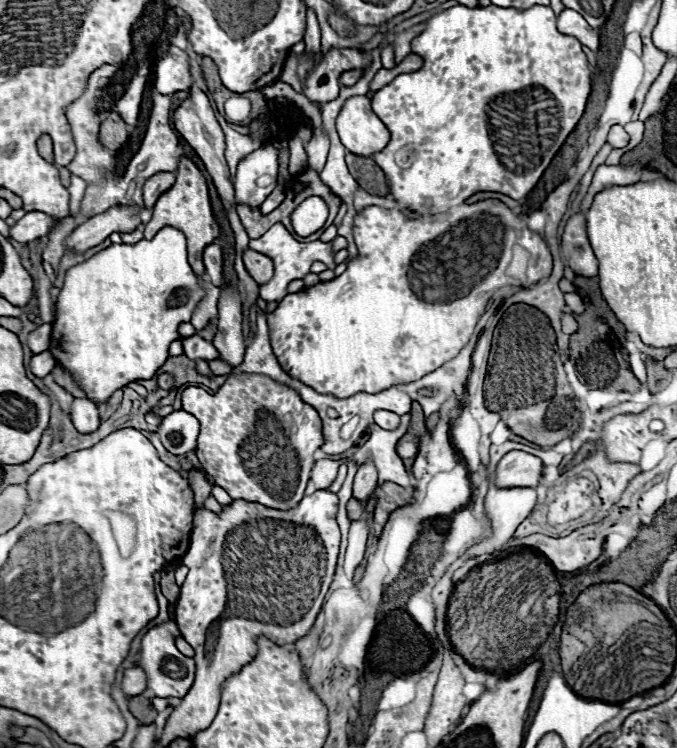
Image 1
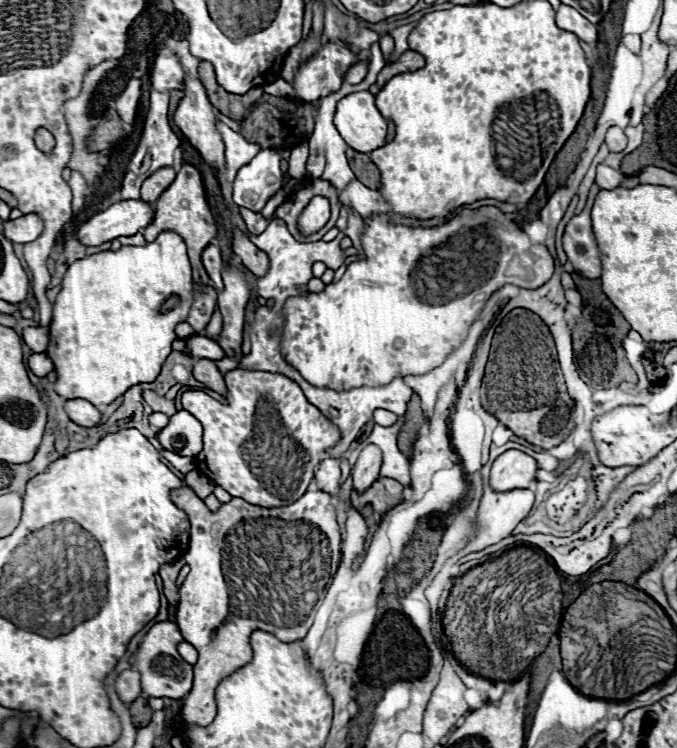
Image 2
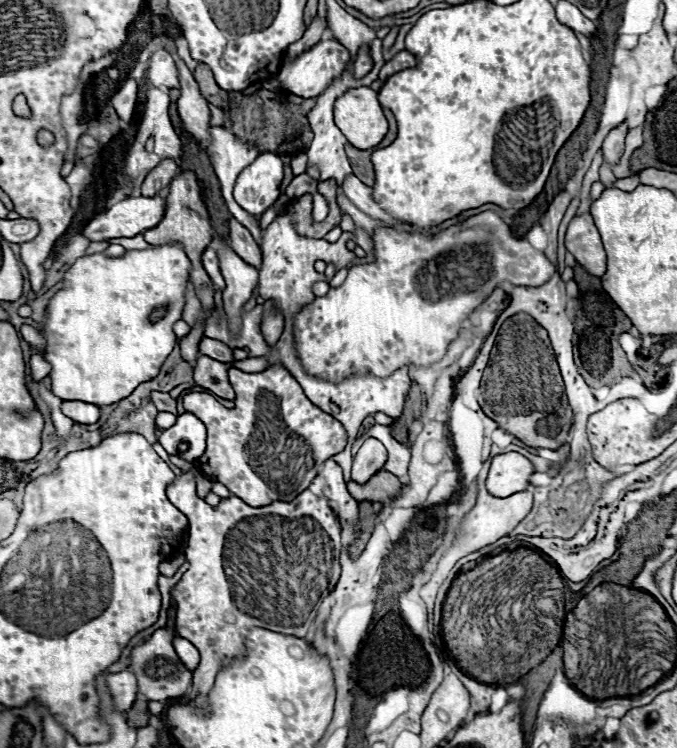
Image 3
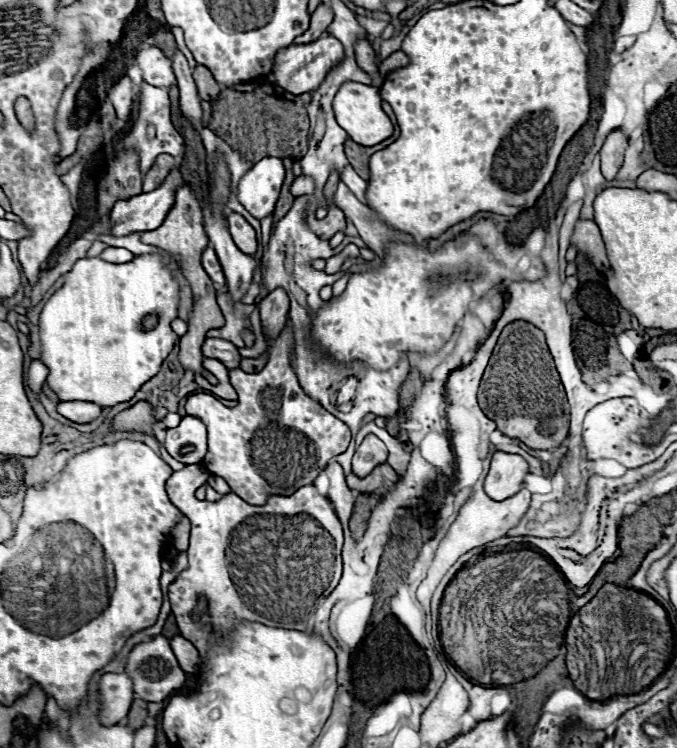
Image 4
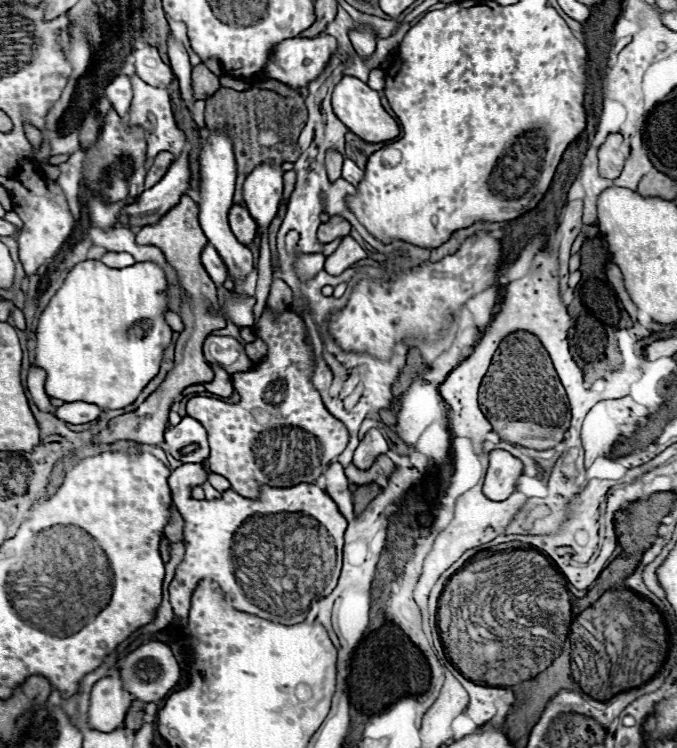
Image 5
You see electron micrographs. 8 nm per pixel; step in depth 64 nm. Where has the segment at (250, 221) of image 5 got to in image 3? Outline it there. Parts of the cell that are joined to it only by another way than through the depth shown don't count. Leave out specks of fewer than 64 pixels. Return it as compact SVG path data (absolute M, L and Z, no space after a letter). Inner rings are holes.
M230 218L230 244L240 258L244 258L248 264L260 268L260 264L262 264L260 248L256 244L256 240L252 238L250 230L244 228L236 218Z

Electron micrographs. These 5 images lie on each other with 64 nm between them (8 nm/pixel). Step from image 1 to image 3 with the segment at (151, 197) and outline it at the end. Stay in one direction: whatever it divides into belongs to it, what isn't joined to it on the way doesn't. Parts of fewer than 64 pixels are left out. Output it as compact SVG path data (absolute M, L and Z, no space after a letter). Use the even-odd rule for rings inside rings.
M162 160L152 172L148 172L144 184L142 184L142 196L154 196L156 192L162 192L174 178L178 166L174 160Z

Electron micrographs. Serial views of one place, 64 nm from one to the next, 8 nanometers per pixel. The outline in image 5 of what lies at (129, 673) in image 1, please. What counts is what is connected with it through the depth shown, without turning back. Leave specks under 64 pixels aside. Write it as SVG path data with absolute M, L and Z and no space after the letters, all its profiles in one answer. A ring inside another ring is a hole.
M102 678L94 684L90 694L90 708L86 714L86 724L92 730L112 732L126 716L132 696L124 692L124 682L120 678Z

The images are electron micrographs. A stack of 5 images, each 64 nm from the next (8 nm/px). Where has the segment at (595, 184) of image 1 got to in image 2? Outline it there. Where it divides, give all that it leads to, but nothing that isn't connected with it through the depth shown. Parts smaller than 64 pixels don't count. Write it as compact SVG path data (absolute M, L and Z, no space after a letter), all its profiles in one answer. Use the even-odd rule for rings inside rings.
M598 166L598 174L596 174L596 184L602 188L602 190L612 190L612 188L618 188L620 182L624 180L626 176L608 168L608 166Z

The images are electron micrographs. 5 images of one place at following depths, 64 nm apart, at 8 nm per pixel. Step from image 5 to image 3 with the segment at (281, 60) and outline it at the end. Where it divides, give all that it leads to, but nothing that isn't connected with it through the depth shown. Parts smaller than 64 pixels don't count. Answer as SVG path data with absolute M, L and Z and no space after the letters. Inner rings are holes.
M320 40L318 44L314 44L310 50L300 52L296 58L284 58L282 60L282 68L276 76L276 80L288 90L288 92L296 92L296 96L304 96L304 98L314 98L318 96L336 76L340 76L340 72L346 68L350 60L348 50L338 42L338 40Z

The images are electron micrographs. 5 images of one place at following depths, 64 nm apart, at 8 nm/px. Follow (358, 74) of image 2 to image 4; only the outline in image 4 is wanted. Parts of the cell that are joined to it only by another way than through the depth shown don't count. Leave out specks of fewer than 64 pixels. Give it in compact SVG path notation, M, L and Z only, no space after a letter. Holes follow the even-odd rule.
M360 38L356 40L356 60L360 64L360 68L364 68L370 76L372 76L372 86L381 87L384 79L380 76L378 66L374 62L374 48L372 48L372 42L368 38Z

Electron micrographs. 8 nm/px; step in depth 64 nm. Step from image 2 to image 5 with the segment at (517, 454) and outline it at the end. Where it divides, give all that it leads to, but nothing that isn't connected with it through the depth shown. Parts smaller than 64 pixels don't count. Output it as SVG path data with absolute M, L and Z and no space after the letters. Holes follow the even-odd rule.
M492 450L488 454L490 466L484 480L484 496L490 500L506 500L516 490L516 480L522 474L522 462L506 450Z

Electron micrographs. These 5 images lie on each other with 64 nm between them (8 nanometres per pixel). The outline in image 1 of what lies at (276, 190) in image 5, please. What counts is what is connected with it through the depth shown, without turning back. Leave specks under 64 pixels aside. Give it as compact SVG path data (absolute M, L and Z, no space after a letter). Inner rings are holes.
M262 146L238 164L234 176L234 200L258 208L266 196L276 188L278 178L278 150Z

